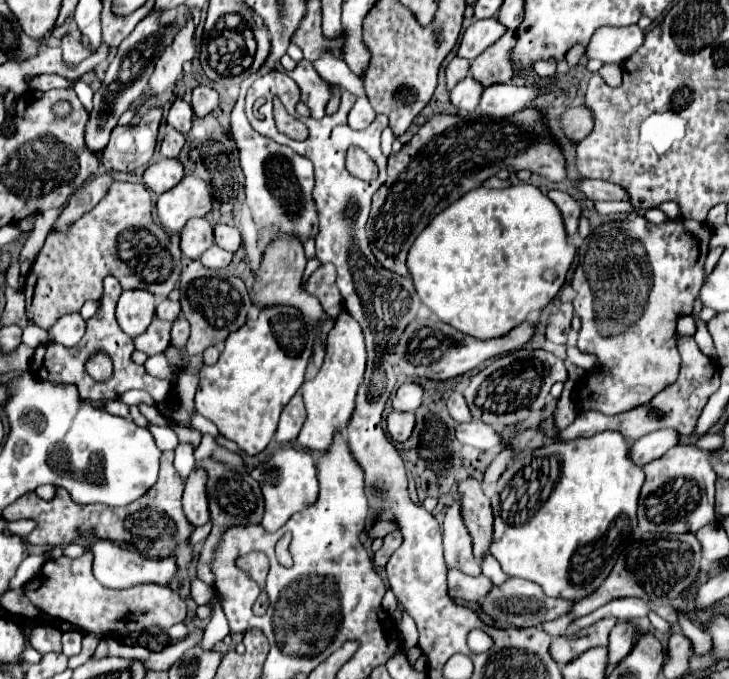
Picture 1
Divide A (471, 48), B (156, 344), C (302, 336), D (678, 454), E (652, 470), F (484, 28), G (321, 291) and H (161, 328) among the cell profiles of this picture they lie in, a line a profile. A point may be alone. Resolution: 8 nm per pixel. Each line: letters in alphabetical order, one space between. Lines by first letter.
A F
B H
C
D E
G

